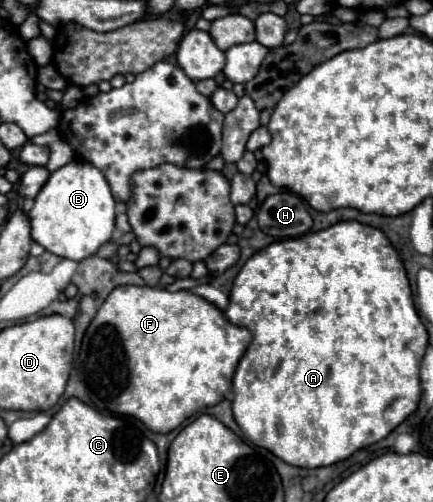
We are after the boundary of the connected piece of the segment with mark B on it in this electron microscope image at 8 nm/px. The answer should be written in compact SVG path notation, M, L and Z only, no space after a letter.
M72 160L50 172L30 210L32 238L48 252L76 262L96 254L96 250L112 238L114 220L116 200L112 198L110 186L98 168L84 160Z

